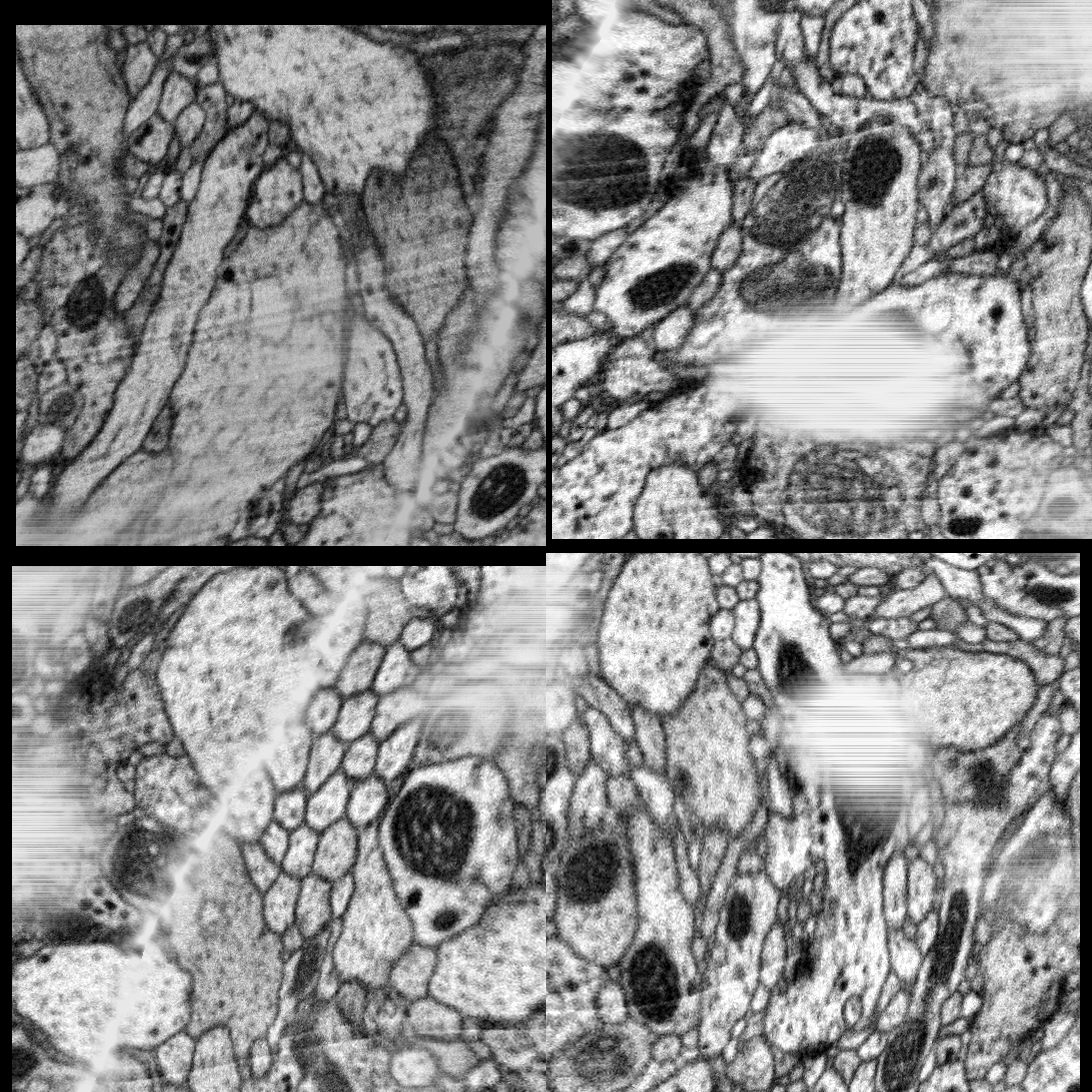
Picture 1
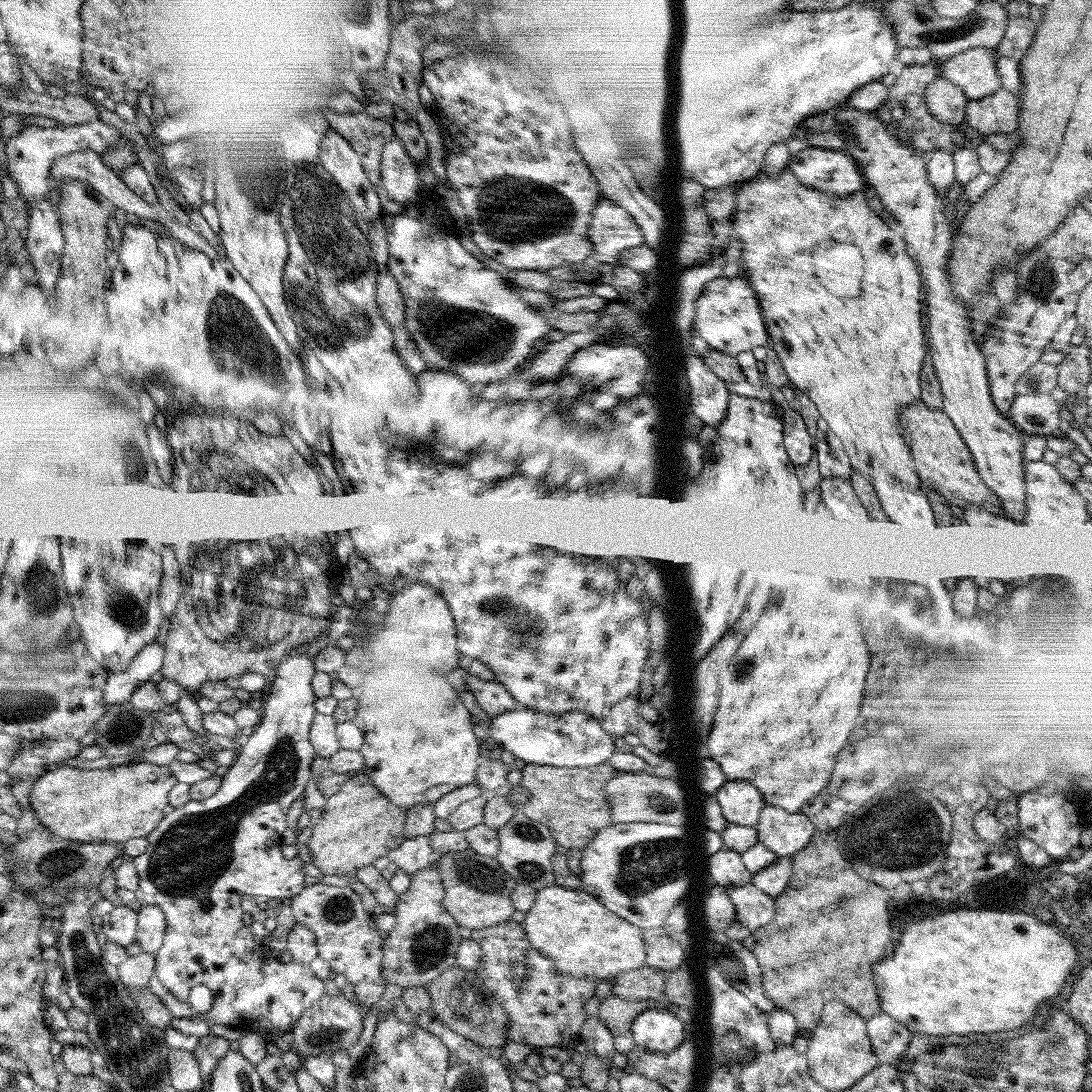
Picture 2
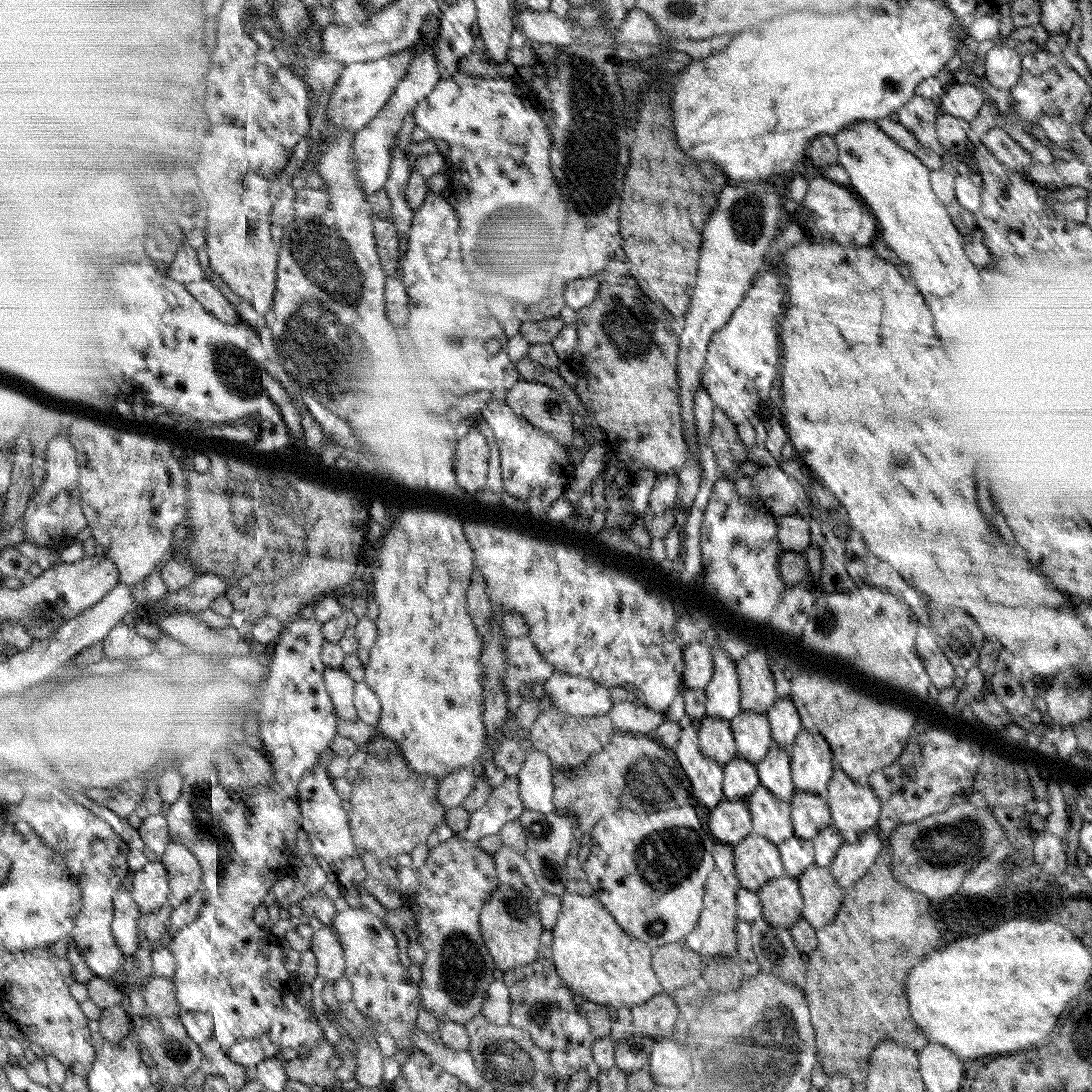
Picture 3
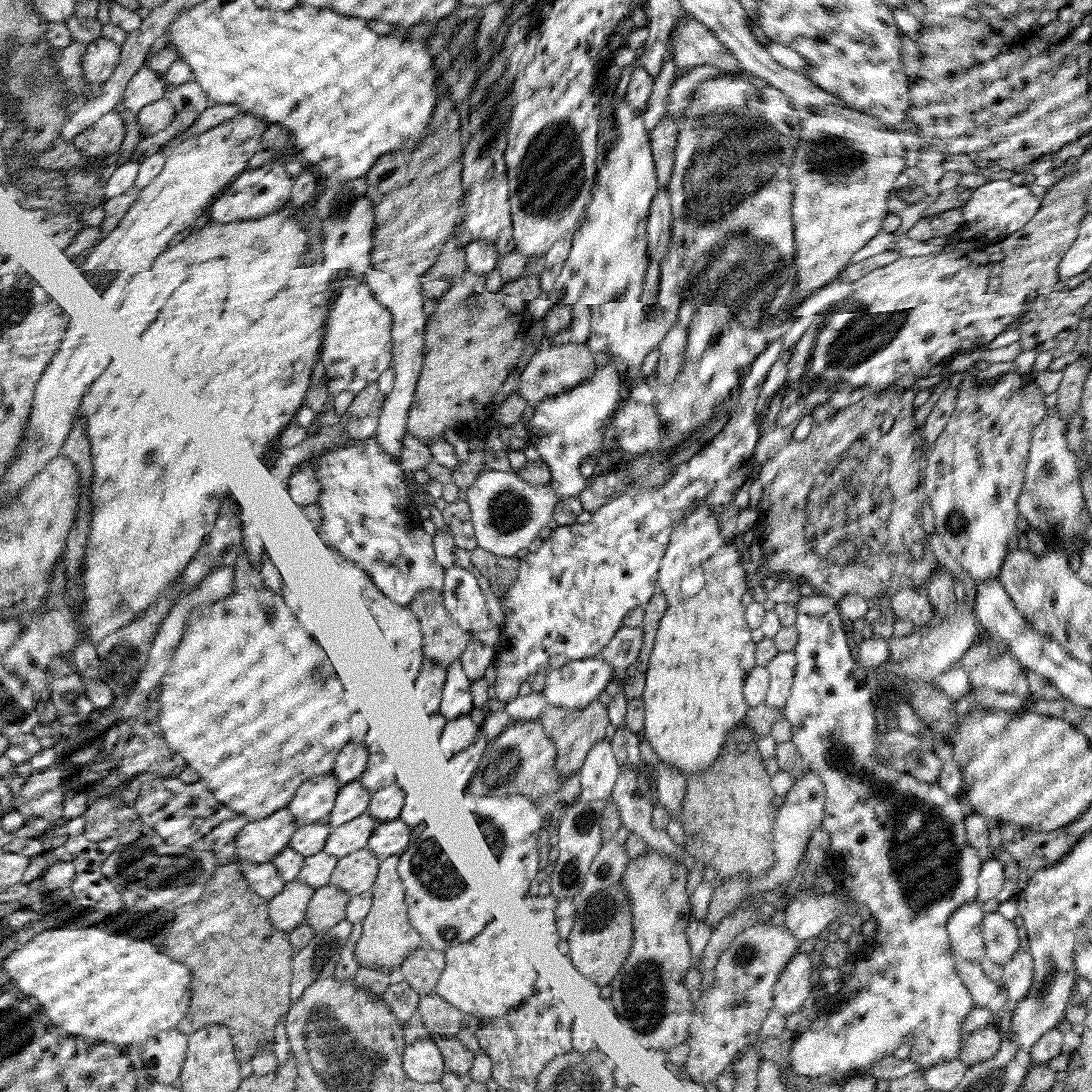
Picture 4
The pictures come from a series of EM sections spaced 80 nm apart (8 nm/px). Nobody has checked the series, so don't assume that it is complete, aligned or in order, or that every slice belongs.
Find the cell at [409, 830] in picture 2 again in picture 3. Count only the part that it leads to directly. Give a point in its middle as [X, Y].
[451, 790]

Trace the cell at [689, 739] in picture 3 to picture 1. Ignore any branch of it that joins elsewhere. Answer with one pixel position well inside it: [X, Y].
[394, 754]

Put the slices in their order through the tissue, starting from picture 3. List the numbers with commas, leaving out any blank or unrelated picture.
3, 4, 1, 2

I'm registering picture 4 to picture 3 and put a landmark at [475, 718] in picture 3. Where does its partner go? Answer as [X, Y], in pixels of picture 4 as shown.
[654, 700]

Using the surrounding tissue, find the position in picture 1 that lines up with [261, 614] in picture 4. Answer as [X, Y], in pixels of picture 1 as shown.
[265, 576]

